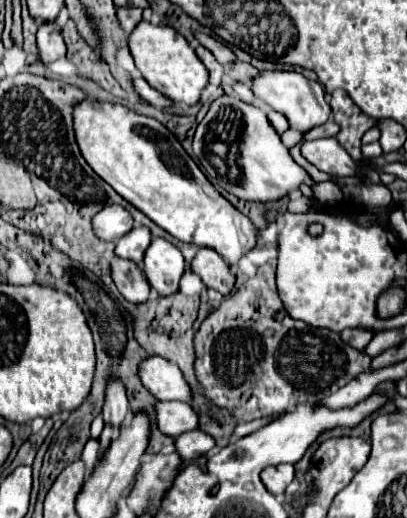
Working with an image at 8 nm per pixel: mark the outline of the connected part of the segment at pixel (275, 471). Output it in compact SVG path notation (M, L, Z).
M278 464L270 466L262 472L262 482L274 496L284 494L288 484L294 480L294 466L292 464Z

